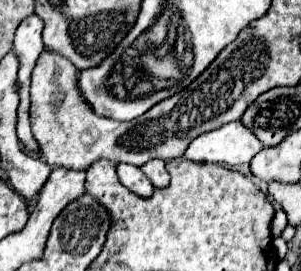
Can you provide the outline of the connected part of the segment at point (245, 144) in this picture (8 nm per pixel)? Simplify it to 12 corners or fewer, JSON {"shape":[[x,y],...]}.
{"shape":[[241,121],[199,135],[185,157],[227,167],[265,145]]}

